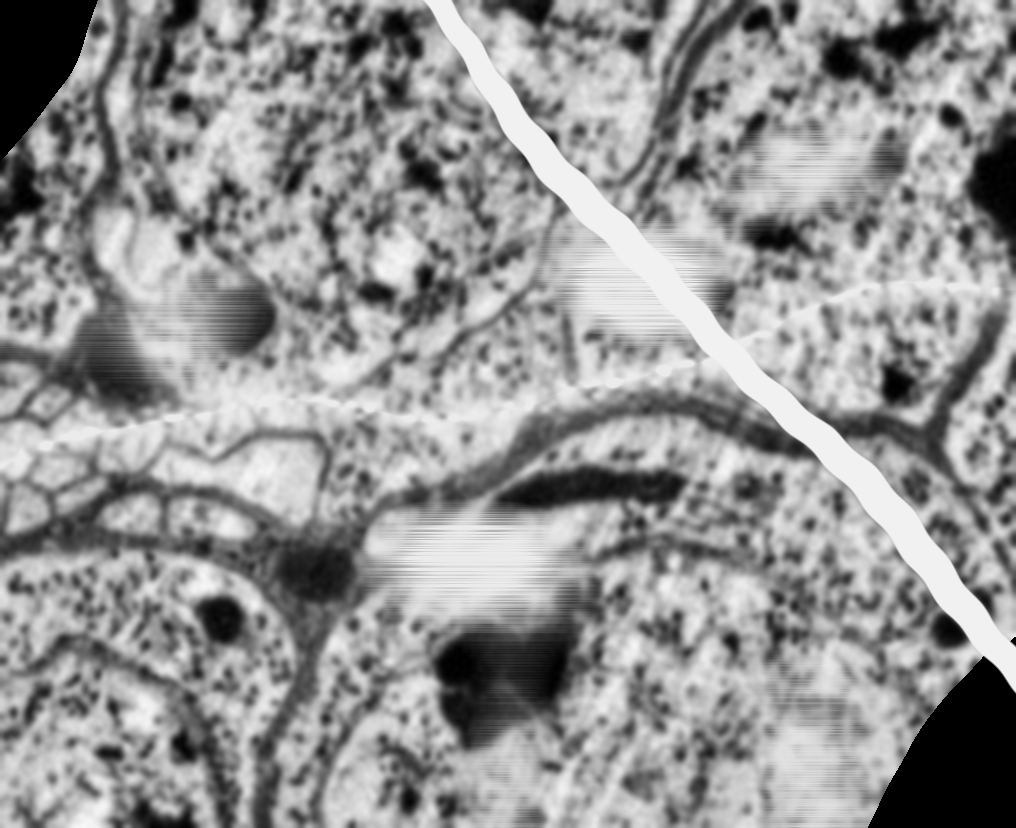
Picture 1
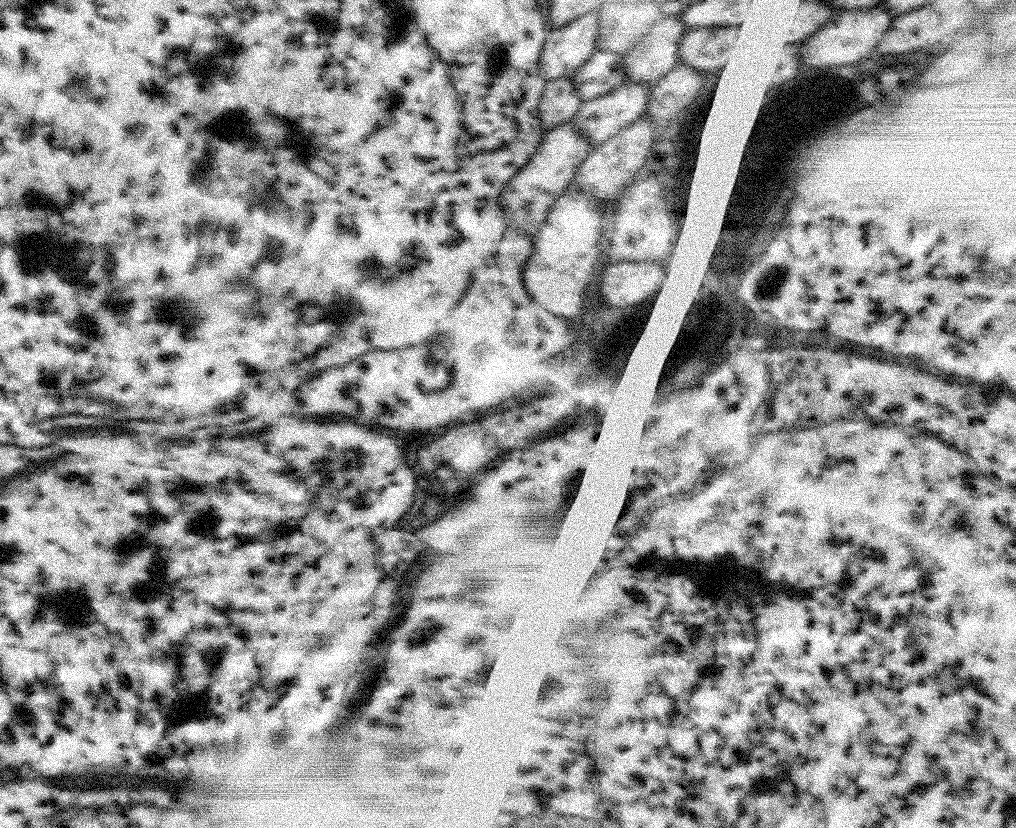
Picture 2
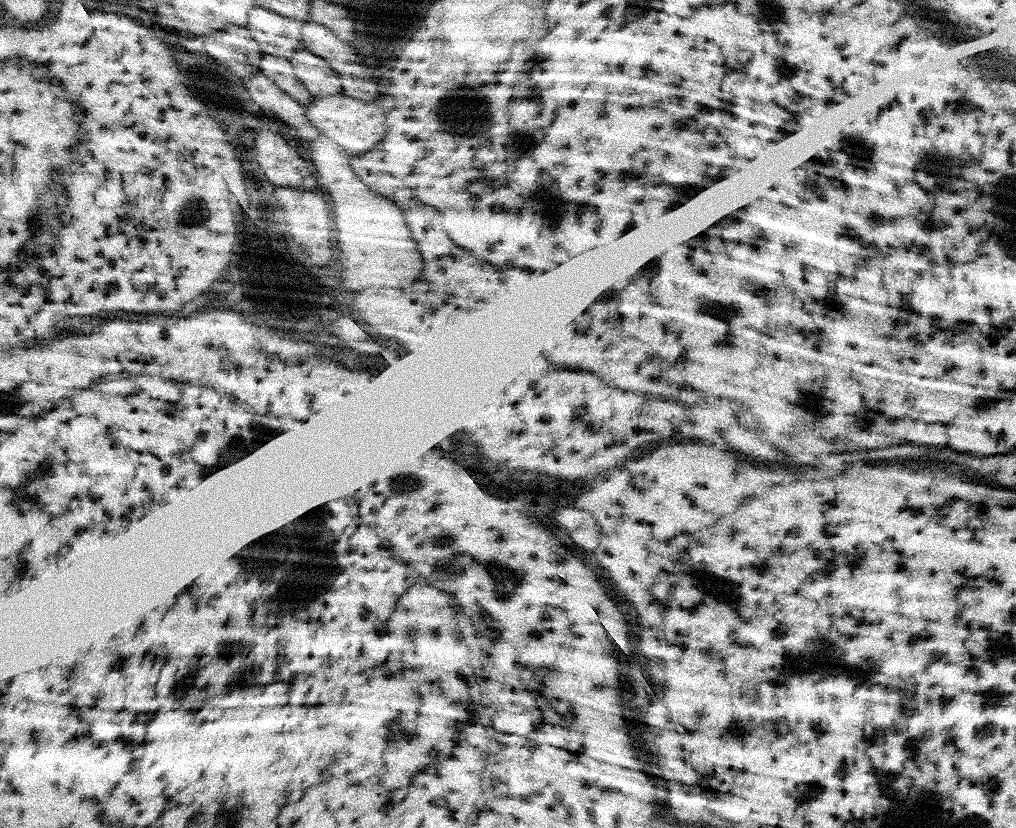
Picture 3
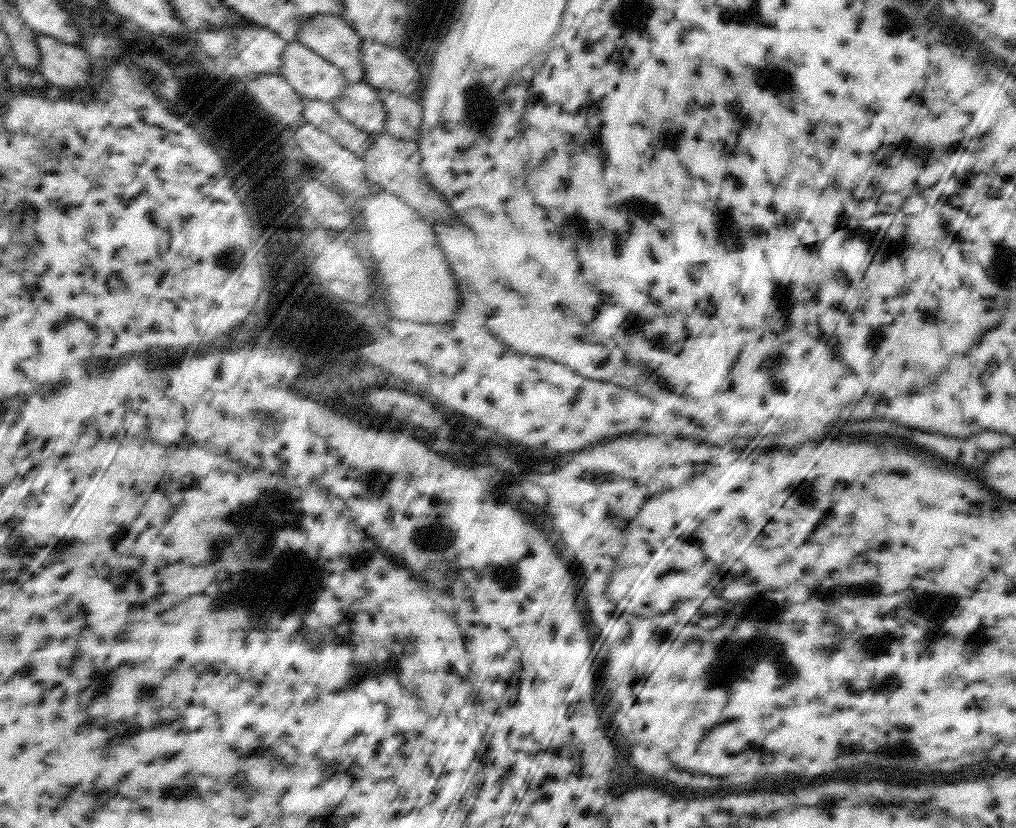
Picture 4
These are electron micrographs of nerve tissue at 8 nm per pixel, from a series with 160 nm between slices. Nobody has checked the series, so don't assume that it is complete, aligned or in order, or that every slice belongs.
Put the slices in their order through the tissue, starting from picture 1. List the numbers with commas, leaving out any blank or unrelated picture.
1, 3, 4, 2

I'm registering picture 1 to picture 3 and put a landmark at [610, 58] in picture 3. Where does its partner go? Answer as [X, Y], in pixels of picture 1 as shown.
[256, 174]

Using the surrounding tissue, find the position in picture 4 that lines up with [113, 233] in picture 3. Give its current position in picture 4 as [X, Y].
[142, 271]

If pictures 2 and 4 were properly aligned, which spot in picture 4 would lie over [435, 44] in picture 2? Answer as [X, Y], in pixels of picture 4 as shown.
[536, 57]

